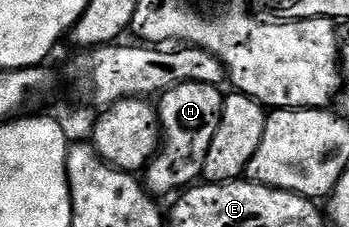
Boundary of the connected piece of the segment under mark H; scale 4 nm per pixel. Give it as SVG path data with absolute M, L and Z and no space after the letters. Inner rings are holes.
M190 82L165 91L158 99L161 145L145 171L148 194L163 200L166 194L182 192L202 179L205 156L209 156L209 144L213 144L213 136L217 136L217 124L221 124L224 97L220 87Z

